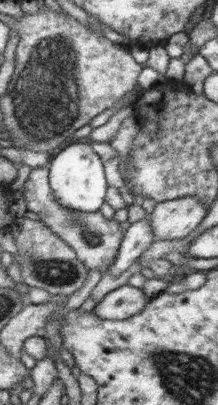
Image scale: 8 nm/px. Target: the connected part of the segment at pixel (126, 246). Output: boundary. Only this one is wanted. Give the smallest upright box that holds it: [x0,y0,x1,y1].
[107,198,155,276]

